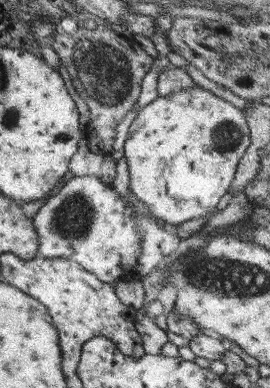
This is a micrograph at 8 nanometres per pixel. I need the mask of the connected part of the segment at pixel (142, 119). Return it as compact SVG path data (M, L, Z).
M201 86L188 87L158 97L136 113L125 139L124 156L130 175L130 193L143 201L152 215L170 223L169 225L177 226L184 221L217 211L219 199L231 187L239 160L251 145L249 134L244 113Z

